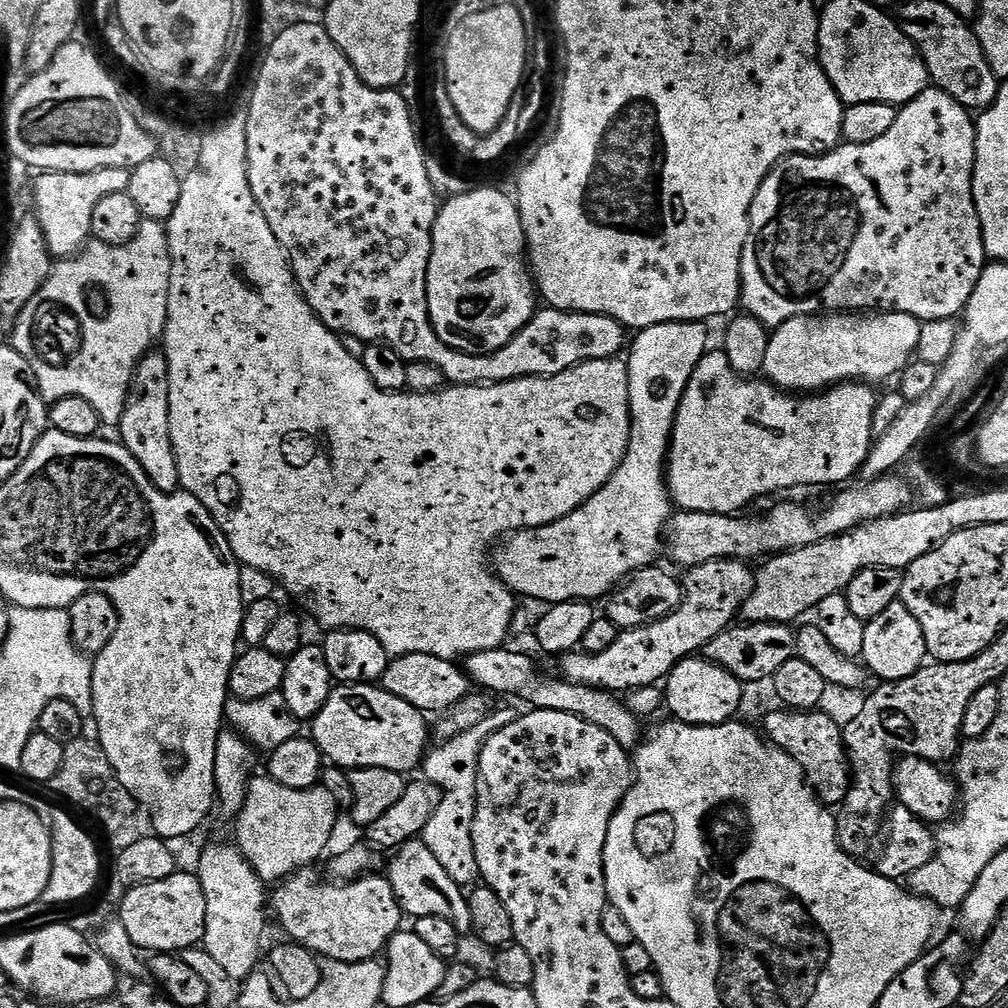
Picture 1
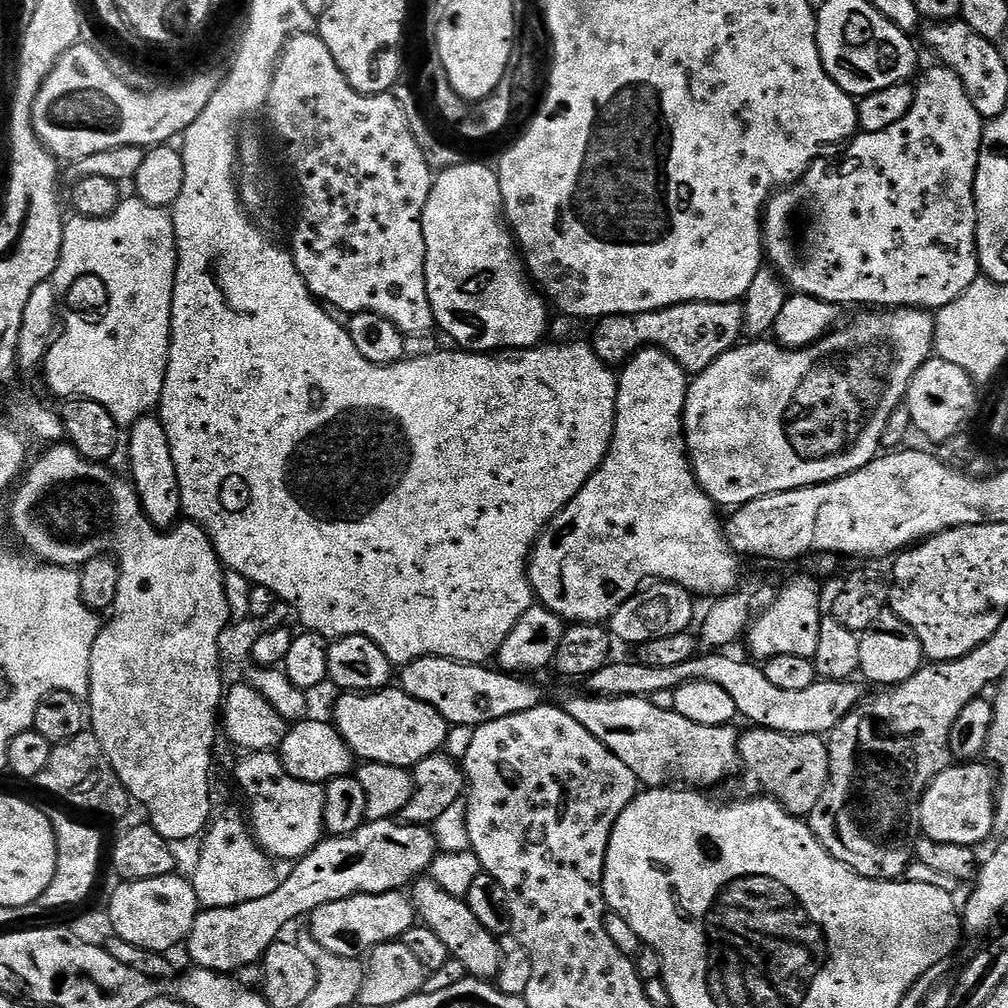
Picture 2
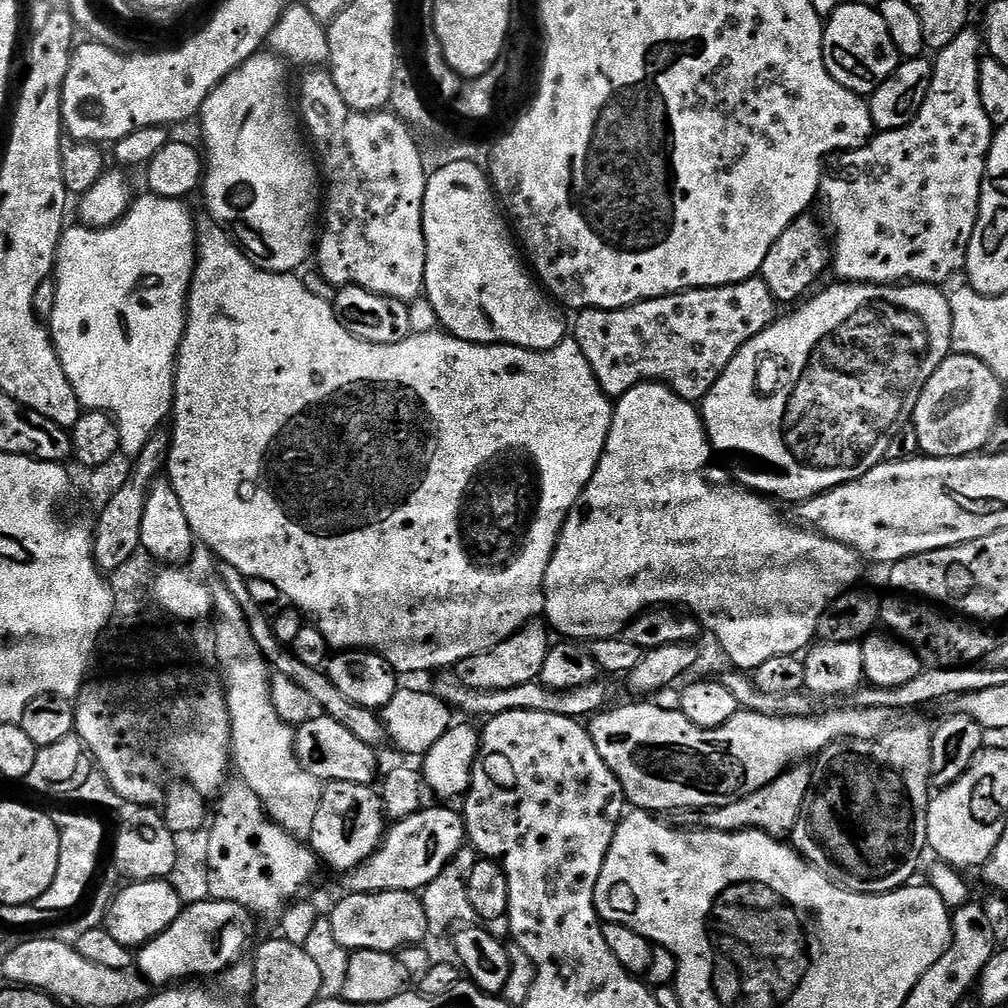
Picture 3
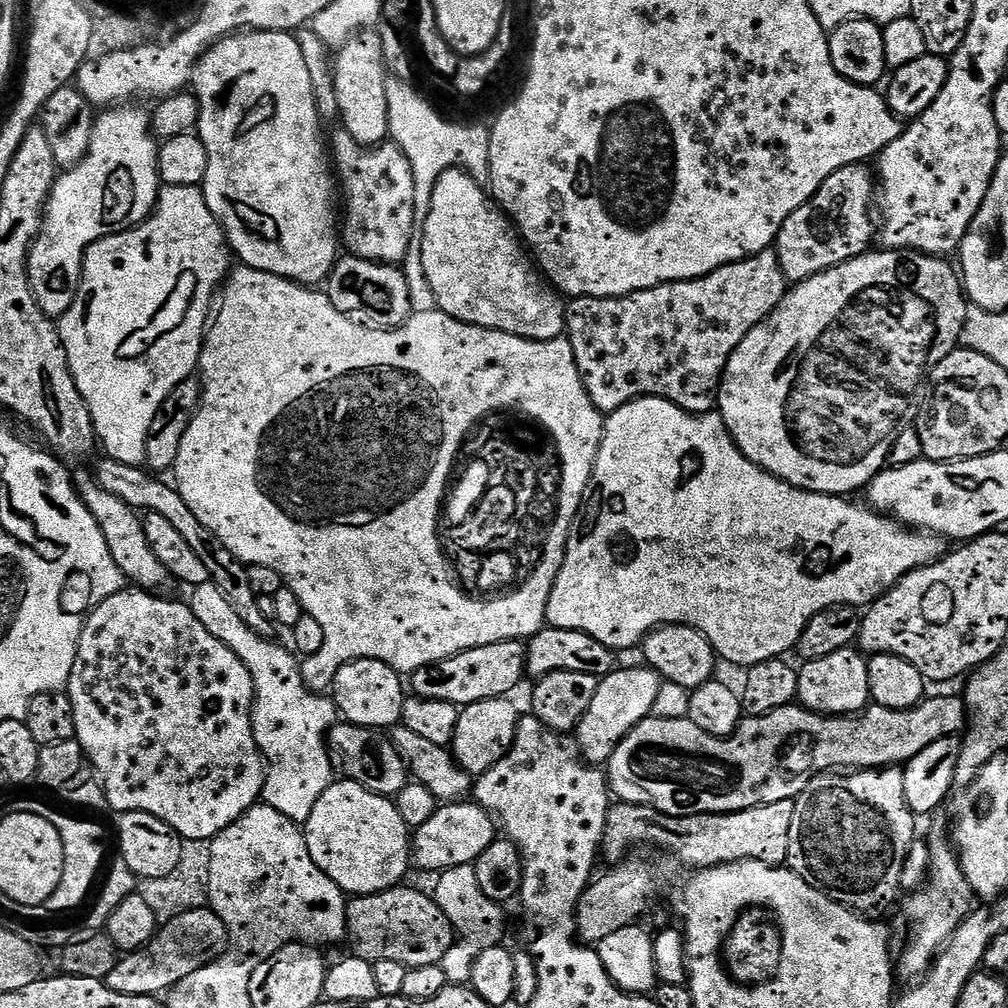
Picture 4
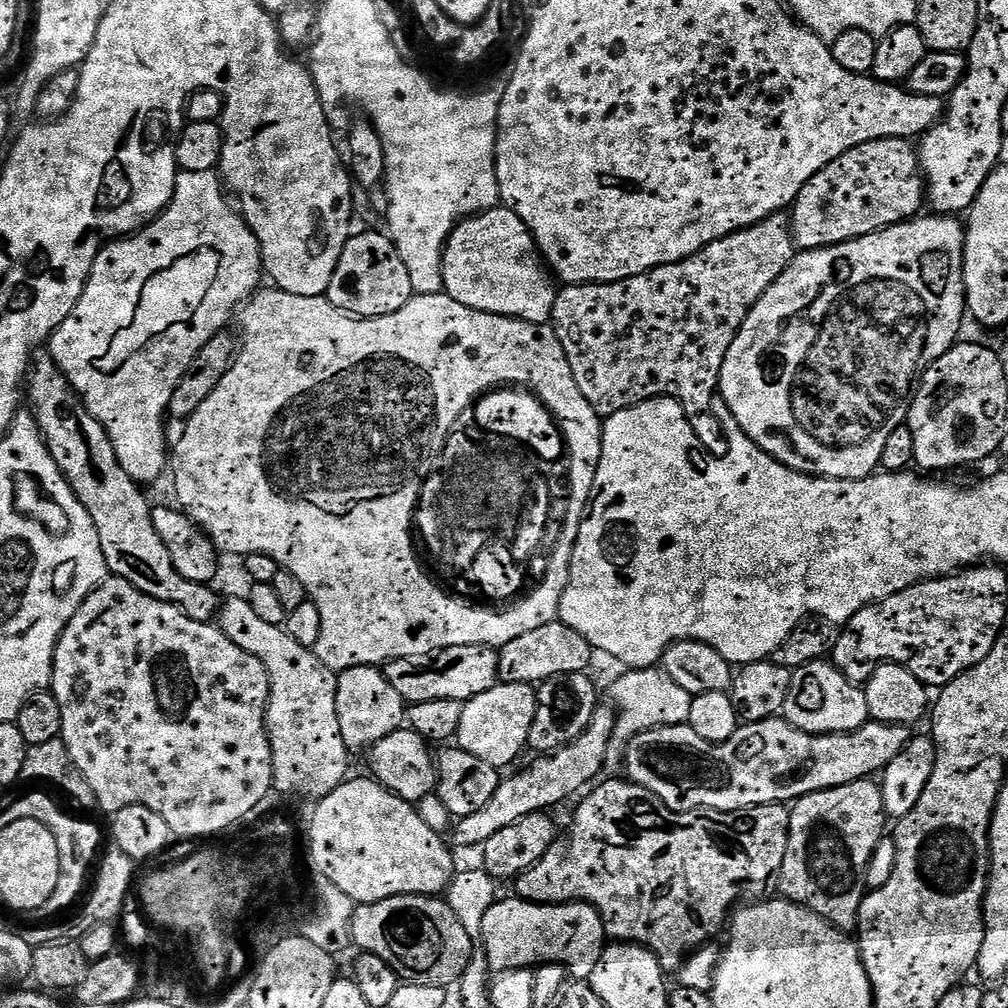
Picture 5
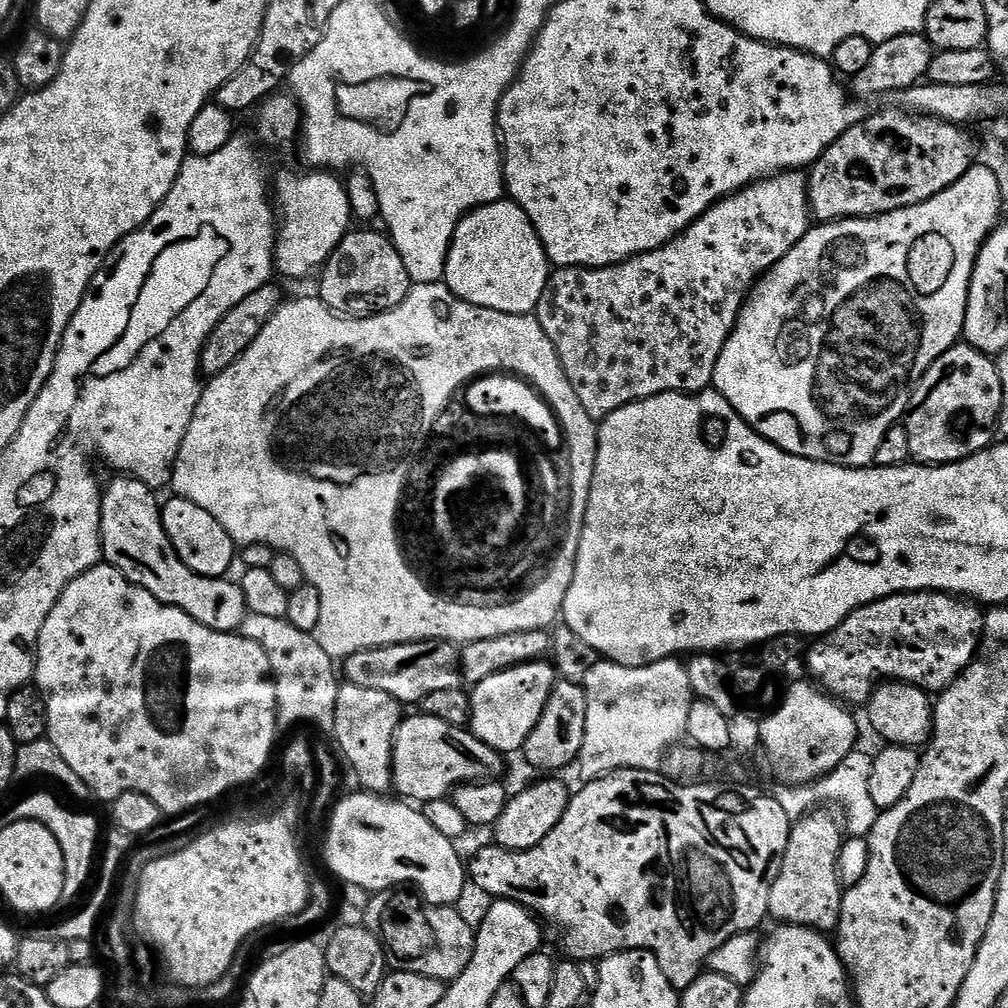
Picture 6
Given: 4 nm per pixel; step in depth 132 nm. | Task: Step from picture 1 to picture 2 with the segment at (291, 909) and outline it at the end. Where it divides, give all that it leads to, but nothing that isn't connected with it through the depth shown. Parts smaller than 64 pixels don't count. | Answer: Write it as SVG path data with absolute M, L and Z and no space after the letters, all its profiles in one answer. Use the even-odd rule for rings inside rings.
M397 890L326 902L326 906L318 906L318 910L310 913L311 920L310 931L318 945L332 954L355 961L356 956L363 957L380 944L391 944L403 938L406 930L417 923L418 912L412 907L411 899L403 891Z

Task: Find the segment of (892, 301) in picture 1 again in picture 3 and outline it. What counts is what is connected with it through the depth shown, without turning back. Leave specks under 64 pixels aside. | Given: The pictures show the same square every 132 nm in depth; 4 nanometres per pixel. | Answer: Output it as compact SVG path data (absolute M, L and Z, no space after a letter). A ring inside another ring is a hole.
M972 26L965 28L962 34L958 34L958 38L954 38L954 42L950 42L950 46L939 49L935 53L930 94L926 94L926 102L922 106L918 118L914 118L914 122L910 122L910 126L902 126L898 130L873 135L872 139L867 144L863 144L861 148L854 148L851 152L845 152L839 157L840 165L837 166L836 173L833 176L828 174L823 177L822 196L828 199L824 204L825 217L823 216L823 219L834 237L834 243L831 245L831 267L834 272L836 268L837 274L840 275L837 277L841 281L850 284L902 284L915 282L918 284L944 286L944 283L955 272L963 273L965 271L968 262L970 238L974 234L974 226L980 209L980 187L984 181L988 151L992 145L994 135L994 125L990 122L990 118L982 106L982 98L978 90L978 74L980 73L982 59L982 36L977 29L975 32L974 28Z

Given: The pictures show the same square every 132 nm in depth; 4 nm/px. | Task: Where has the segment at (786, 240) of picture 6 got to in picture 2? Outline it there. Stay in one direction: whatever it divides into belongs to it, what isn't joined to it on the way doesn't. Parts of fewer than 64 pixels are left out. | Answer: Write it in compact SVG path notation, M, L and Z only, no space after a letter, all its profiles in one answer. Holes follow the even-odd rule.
M694 303L679 304L663 308L658 312L647 312L637 316L605 316L595 325L596 337L590 340L590 347L596 351L596 356L603 364L609 366L627 365L637 353L645 349L659 349L667 356L673 356L689 374L705 372L715 360L722 358L730 349L741 343L740 336L745 335L743 303L730 304Z

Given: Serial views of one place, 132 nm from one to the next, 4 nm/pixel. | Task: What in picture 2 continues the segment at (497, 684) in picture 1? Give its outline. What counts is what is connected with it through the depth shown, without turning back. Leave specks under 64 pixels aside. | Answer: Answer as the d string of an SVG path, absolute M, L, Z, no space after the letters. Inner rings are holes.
M583 694L584 696L568 696L562 701L562 707L566 714L570 714L570 718L574 718L574 722L582 722L582 726L586 726L586 730L590 734L594 734L594 738L598 738L598 742L605 744L614 754L618 754L618 758L622 758L622 762L626 762L626 766L630 766L630 770L634 770L637 781L644 786L687 786L692 790L708 790L704 788L712 788L715 784L720 784L732 772L732 767L737 767L738 753L740 751L741 733L735 732L732 724L715 724L714 726L702 726L698 722L690 722L690 718L682 718L682 714L671 712L670 710L658 710L658 706L652 704L651 699L642 696L617 696L615 698L597 698L591 694Z

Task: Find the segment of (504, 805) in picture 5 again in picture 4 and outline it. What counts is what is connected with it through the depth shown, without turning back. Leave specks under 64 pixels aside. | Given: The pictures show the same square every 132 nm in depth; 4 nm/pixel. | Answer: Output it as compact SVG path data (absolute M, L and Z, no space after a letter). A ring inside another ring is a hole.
M617 667L616 671L603 677L594 690L594 702L590 702L590 710L582 714L574 739L581 757L593 766L607 765L614 754L616 743L631 730L635 724L652 716L652 707L660 693L662 677L652 668ZM448 802L437 807L436 812L422 827L415 829L411 837L412 859L424 872L439 874L448 868L463 864L475 865L476 860L498 838L498 824L492 813L484 811L475 802Z

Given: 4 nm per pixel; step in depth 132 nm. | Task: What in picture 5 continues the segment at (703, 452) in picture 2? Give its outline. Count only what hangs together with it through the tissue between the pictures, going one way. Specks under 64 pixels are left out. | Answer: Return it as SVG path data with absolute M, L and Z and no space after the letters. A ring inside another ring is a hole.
M924 214L919 218L905 220L903 224L895 224L889 228L884 228L881 232L874 234L866 234L857 240L850 242L842 242L835 244L829 248L810 248L801 251L799 254L793 255L792 261L786 266L786 270L779 278L771 284L766 290L766 294L762 294L762 298L758 298L756 305L748 312L746 322L742 322L742 326L738 330L738 334L734 338L734 342L730 346L730 350L726 354L726 362L722 362L722 374L720 375L720 387L718 389L719 399L728 403L728 416L738 422L738 426L746 433L749 438L756 443L766 454L770 454L779 464L785 464L788 468L795 468L797 472L807 472L809 476L825 476L831 480L861 480L864 476L873 475L880 468L880 459L882 458L882 449L886 447L886 437L892 433L898 425L905 423L908 418L908 405L914 395L914 389L921 375L935 362L938 358L942 358L942 354L946 354L957 343L960 332L960 323L963 322L964 316L966 320L966 301L964 298L964 230L965 225L960 224L959 219L953 218L948 214Z

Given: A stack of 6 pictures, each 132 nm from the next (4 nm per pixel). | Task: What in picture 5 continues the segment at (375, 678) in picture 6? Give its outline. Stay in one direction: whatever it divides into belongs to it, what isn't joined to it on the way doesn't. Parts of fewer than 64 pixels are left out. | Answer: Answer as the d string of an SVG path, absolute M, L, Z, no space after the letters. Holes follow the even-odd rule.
M462 644L439 648L429 656L406 656L389 660L383 665L382 671L409 705L442 698L463 702L472 700L497 683L500 658L497 649L491 644Z

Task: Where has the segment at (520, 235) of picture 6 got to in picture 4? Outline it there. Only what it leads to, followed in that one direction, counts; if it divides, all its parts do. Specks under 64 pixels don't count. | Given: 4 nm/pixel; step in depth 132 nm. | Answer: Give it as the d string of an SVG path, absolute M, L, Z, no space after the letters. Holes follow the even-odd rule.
M458 168L446 170L434 186L430 210L422 220L424 238L422 242L419 241L418 247L422 254L426 278L430 282L430 290L434 290L437 309L467 324L501 328L503 332L514 332L531 340L552 340L556 336L564 336L565 297L557 292L547 279L542 278L512 221L491 195L480 188L483 188L481 181Z

